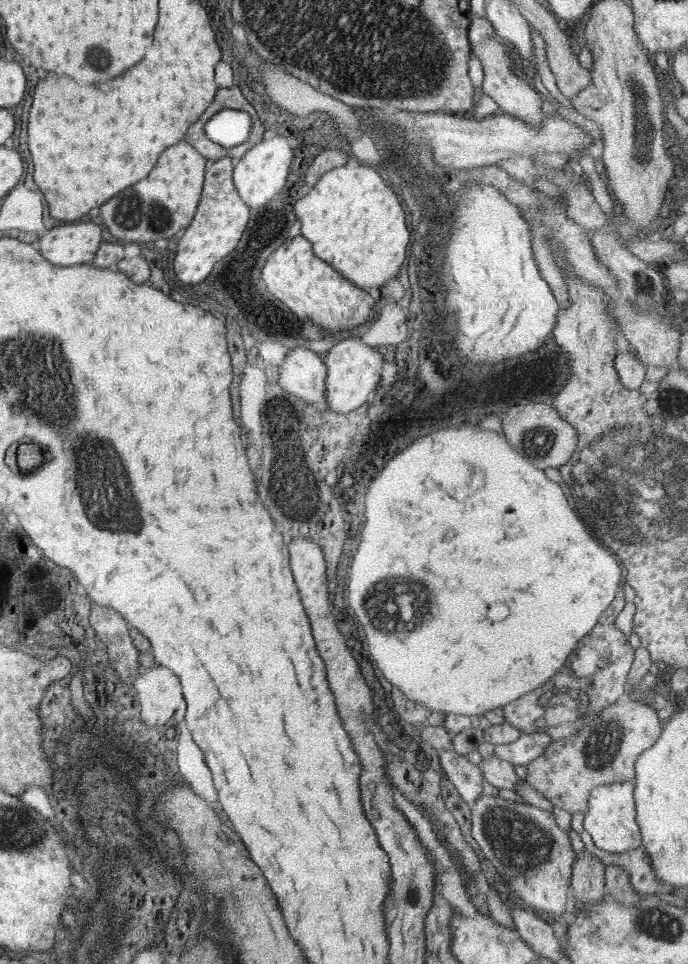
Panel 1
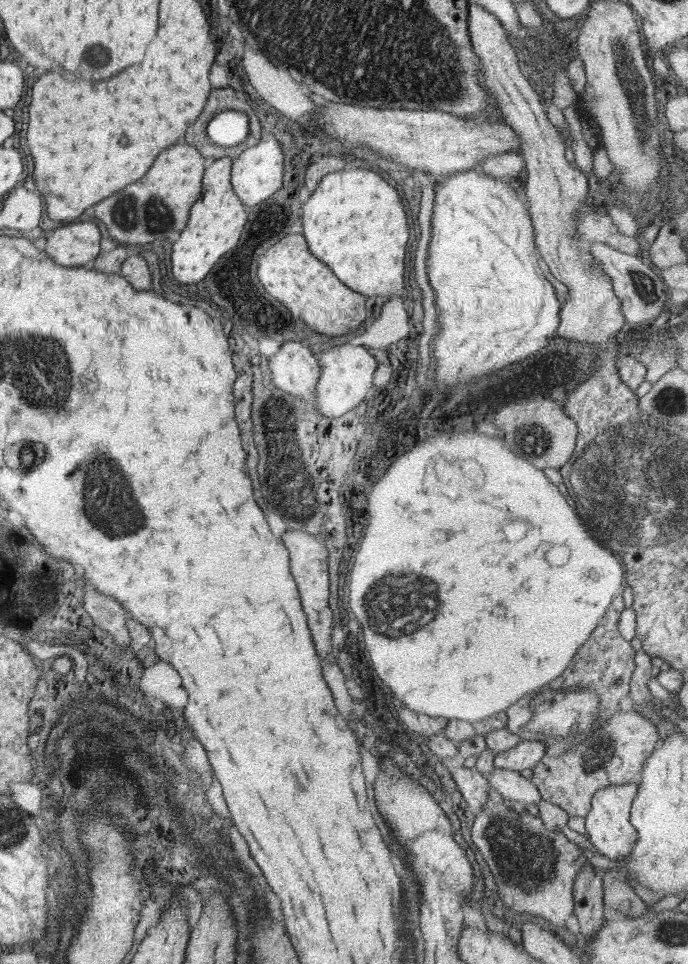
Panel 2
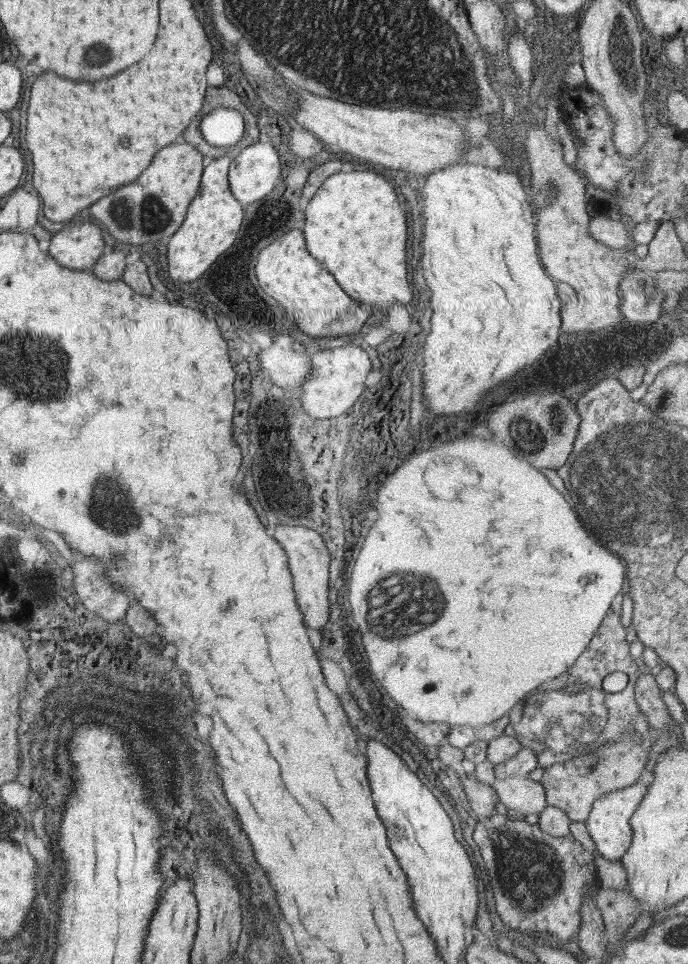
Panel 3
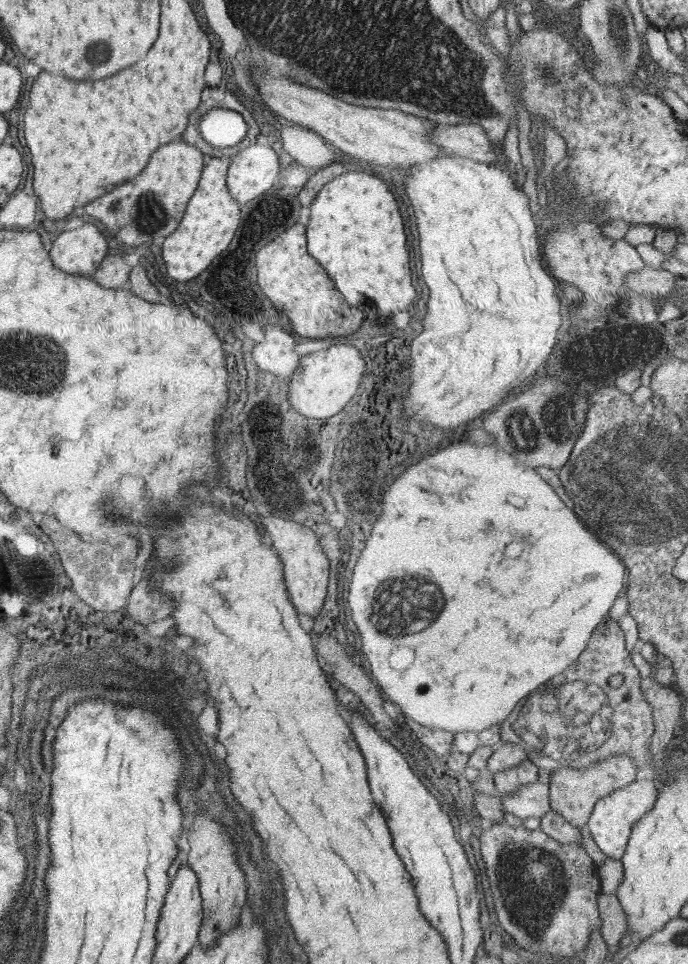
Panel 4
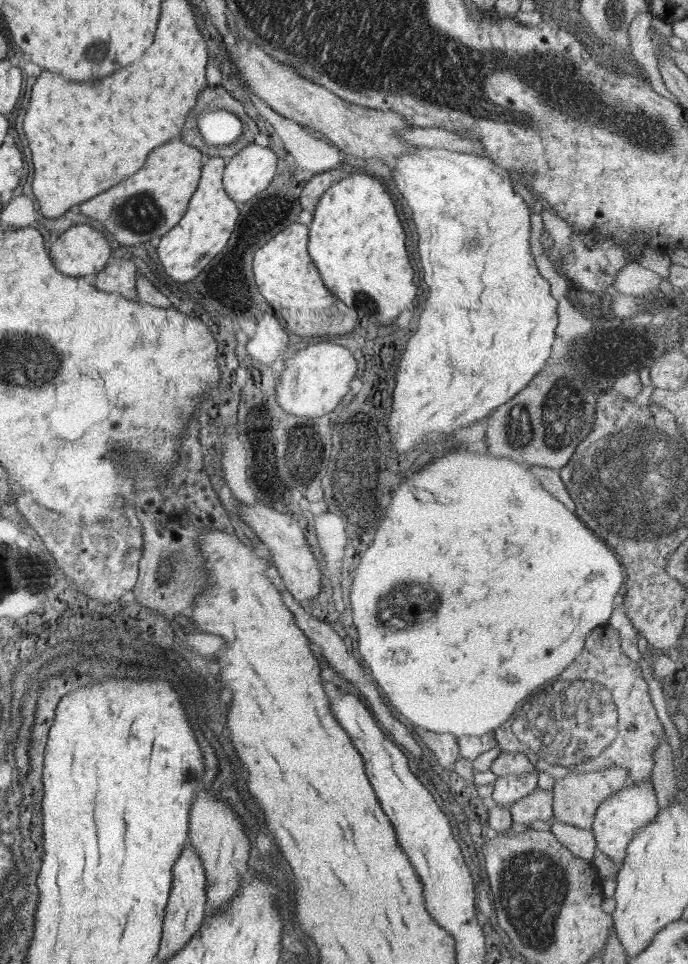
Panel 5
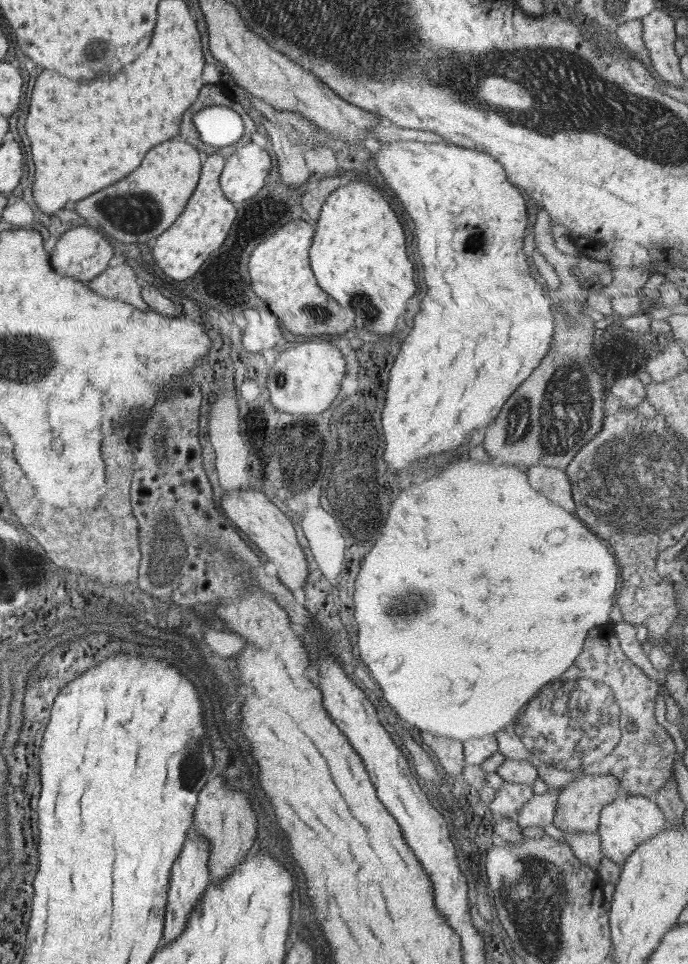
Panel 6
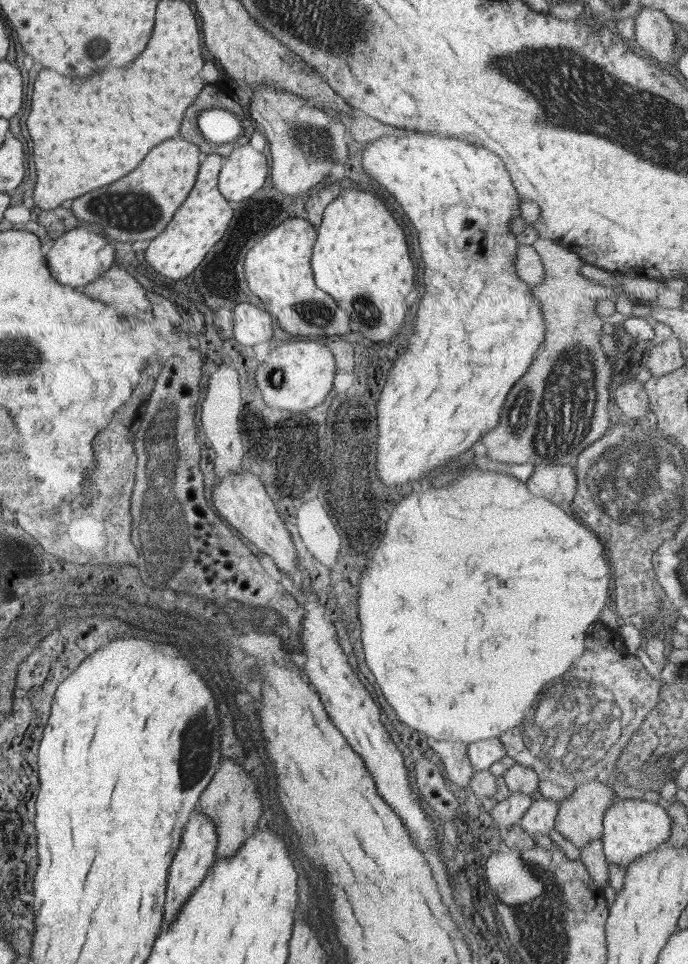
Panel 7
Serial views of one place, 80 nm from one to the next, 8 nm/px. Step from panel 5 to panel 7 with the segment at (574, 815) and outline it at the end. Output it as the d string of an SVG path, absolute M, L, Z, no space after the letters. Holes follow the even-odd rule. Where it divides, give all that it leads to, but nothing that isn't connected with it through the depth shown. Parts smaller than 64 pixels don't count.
M585 781L578 784L569 796L558 803L558 811L554 818L554 829L577 850L587 846L593 840L601 840L603 836L602 816L607 807L615 799L613 791L599 781Z

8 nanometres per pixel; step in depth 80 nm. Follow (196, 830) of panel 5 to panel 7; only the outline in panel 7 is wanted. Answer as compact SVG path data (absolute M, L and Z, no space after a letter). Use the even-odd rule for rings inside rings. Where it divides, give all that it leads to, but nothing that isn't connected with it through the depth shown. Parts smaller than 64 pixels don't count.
M223 759L219 769L209 780L207 787L199 794L198 812L208 816L217 833L217 848L214 858L235 855L235 851L255 833L257 820L261 816L261 799L255 788L255 781L231 759Z

